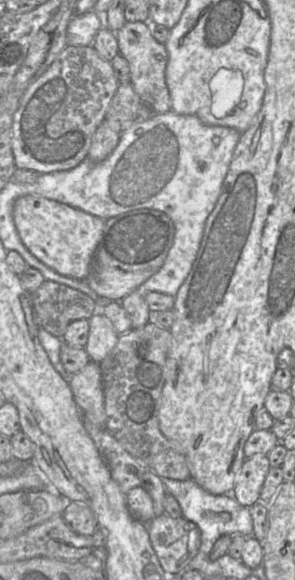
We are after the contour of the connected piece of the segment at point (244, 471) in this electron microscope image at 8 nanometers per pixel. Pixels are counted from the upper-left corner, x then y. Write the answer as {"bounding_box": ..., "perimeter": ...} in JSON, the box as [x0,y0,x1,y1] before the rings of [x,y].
{"bounding_box":[231,453,269,507],"perimeter":[[[257,453],[245,459],[231,492],[239,504],[250,507],[260,498],[269,469],[267,454]]]}

